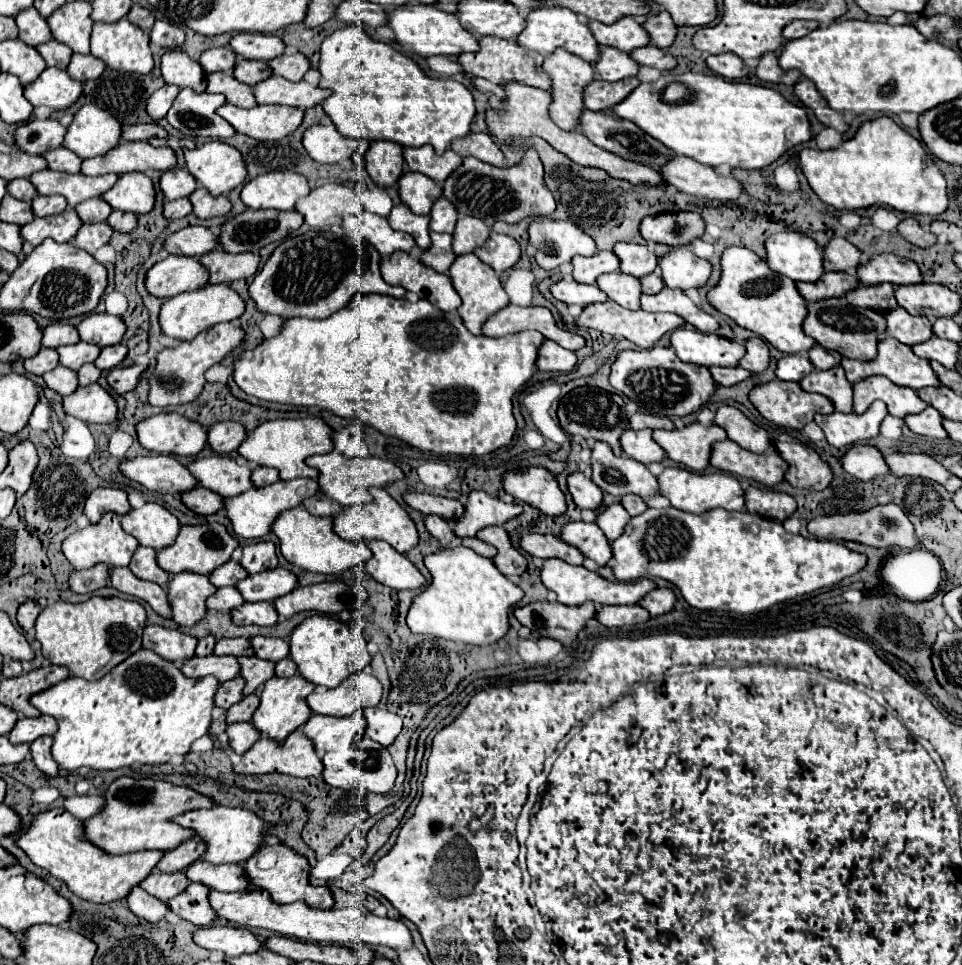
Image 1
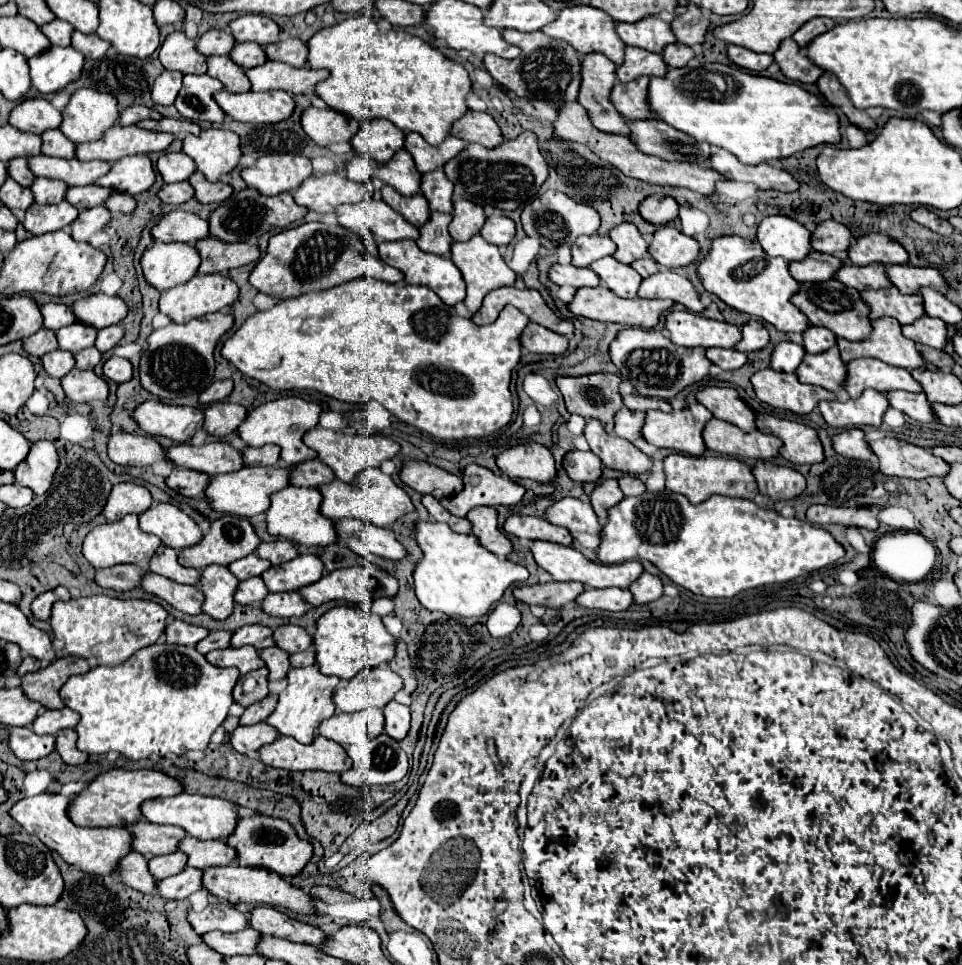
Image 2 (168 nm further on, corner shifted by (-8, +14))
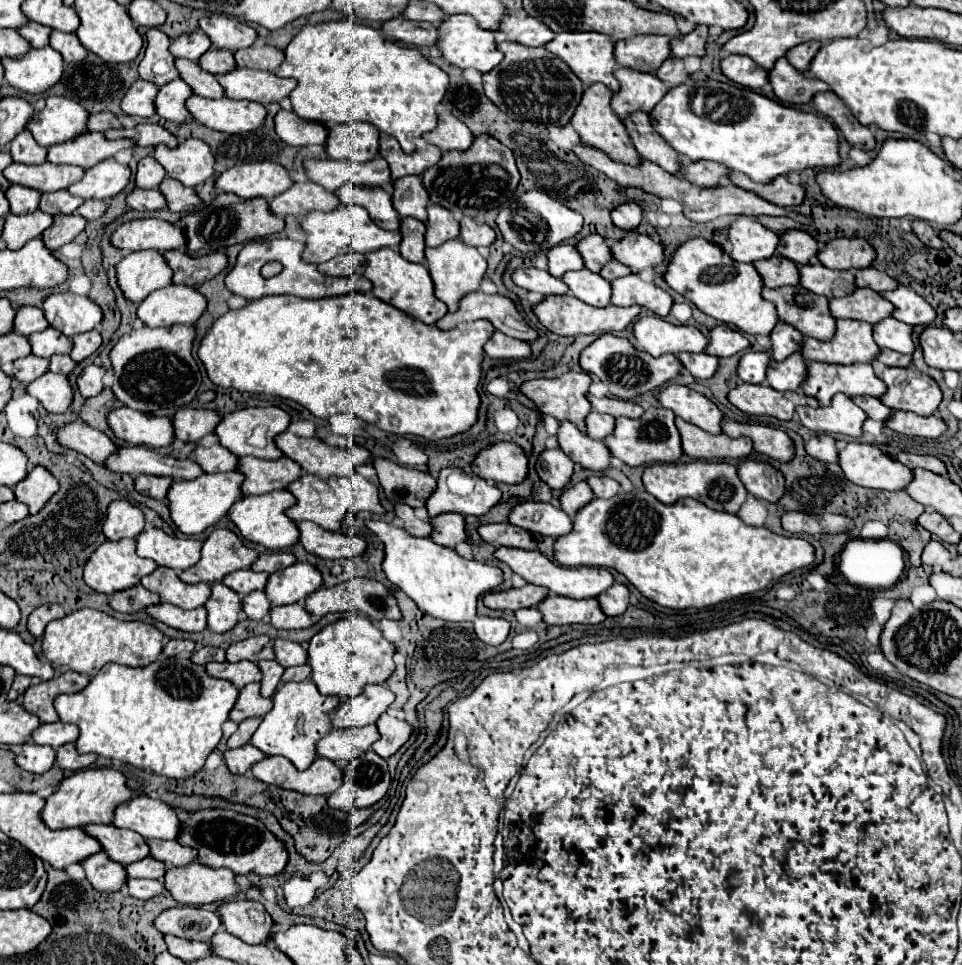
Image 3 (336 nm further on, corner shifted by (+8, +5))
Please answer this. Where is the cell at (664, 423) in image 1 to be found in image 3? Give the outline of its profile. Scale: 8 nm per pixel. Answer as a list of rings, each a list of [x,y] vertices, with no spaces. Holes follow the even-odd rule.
[[[588,395],[588,401],[592,403],[592,409],[594,409],[594,411],[598,411],[598,413],[608,413],[608,415],[612,415],[612,417],[638,419],[638,417],[644,413],[644,409],[642,409],[638,403],[626,401],[626,399],[616,399],[616,397],[614,397],[614,399],[610,399],[610,397],[598,399],[598,397]]]

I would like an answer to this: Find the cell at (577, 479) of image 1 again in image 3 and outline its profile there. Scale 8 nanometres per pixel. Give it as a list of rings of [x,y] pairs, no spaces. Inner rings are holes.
[[[544,449],[536,461],[536,473],[552,489],[564,489],[572,477],[572,461],[560,449]]]

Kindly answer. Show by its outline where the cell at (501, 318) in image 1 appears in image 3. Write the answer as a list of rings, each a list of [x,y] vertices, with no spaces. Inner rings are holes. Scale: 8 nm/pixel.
[[[472,291],[464,295],[464,299],[460,299],[458,311],[446,313],[442,319],[436,321],[436,327],[444,331],[476,319],[486,319],[504,335],[516,337],[520,341],[532,341],[538,337],[538,333],[524,323],[524,319],[508,297],[486,295],[482,291]]]

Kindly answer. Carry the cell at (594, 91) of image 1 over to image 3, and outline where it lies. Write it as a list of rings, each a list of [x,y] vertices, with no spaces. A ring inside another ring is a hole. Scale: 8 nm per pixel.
[[[640,113],[640,115],[632,115],[632,119],[624,121],[628,135],[634,143],[634,147],[638,149],[638,153],[642,155],[642,159],[648,159],[656,165],[660,165],[664,171],[678,175],[682,171],[684,159],[680,153],[676,153],[672,149],[672,145],[652,127],[650,117]]]

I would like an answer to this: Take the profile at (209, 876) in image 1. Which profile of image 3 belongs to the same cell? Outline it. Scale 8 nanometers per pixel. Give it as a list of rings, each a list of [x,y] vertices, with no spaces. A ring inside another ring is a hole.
[[[146,839],[150,847],[150,855],[166,865],[188,865],[194,861],[196,851],[192,847],[184,847],[178,841],[164,841],[164,839]]]

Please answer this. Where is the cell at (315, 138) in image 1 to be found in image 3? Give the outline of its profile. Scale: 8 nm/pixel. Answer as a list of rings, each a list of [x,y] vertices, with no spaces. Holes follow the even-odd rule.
[[[278,111],[278,115],[274,117],[274,125],[280,139],[294,147],[304,147],[314,143],[324,145],[328,137],[328,131],[322,123],[304,121],[294,111]]]

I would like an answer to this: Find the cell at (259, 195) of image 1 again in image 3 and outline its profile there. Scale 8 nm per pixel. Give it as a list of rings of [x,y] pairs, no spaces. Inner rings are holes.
[[[242,163],[224,171],[216,179],[218,193],[234,193],[244,199],[276,197],[292,185],[288,171],[280,163]]]

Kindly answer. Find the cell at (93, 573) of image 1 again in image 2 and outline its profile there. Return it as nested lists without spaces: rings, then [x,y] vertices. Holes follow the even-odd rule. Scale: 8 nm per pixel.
[[[118,564],[118,566],[108,566],[108,568],[96,570],[94,580],[102,588],[112,588],[116,592],[124,592],[124,590],[136,588],[140,584],[142,574],[144,574],[144,570],[138,564]]]

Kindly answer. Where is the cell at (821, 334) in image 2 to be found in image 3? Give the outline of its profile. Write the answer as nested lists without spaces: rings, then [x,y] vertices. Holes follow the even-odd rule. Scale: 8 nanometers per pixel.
[[[778,321],[776,327],[770,331],[770,341],[772,341],[772,359],[782,361],[788,355],[800,351],[802,335],[800,331],[792,329],[788,323]]]

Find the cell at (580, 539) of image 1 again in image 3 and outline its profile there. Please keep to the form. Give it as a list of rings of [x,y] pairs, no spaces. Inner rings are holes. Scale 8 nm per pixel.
[[[524,501],[510,511],[510,523],[532,535],[564,535],[572,529],[572,519],[550,503]]]

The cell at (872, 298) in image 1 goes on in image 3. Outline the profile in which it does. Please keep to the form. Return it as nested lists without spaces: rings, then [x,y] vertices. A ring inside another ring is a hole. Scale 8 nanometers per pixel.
[[[822,263],[804,265],[798,269],[800,273],[800,285],[816,295],[824,297],[846,297],[850,295],[854,285],[854,271],[832,271],[824,267]]]

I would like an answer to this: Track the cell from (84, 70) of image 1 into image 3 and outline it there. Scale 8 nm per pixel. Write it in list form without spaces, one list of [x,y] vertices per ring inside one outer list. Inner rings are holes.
[[[52,31],[50,35],[50,47],[56,49],[66,63],[78,63],[86,57],[86,49],[84,45],[78,41],[78,37],[74,33],[60,33],[60,31]]]

